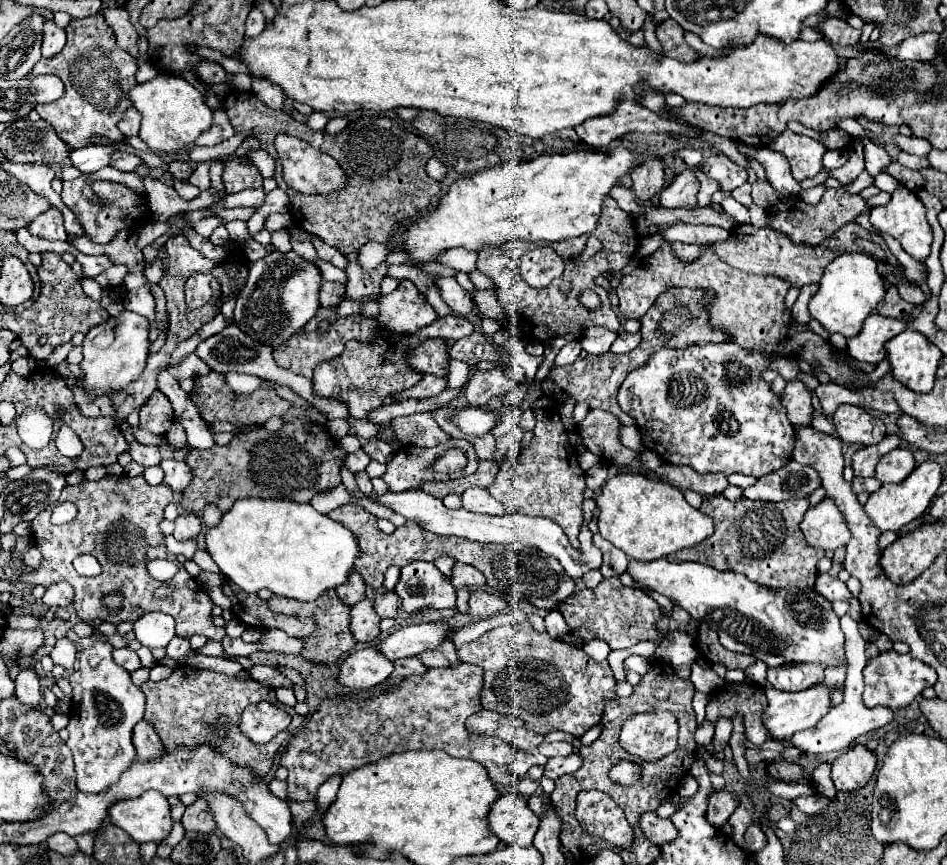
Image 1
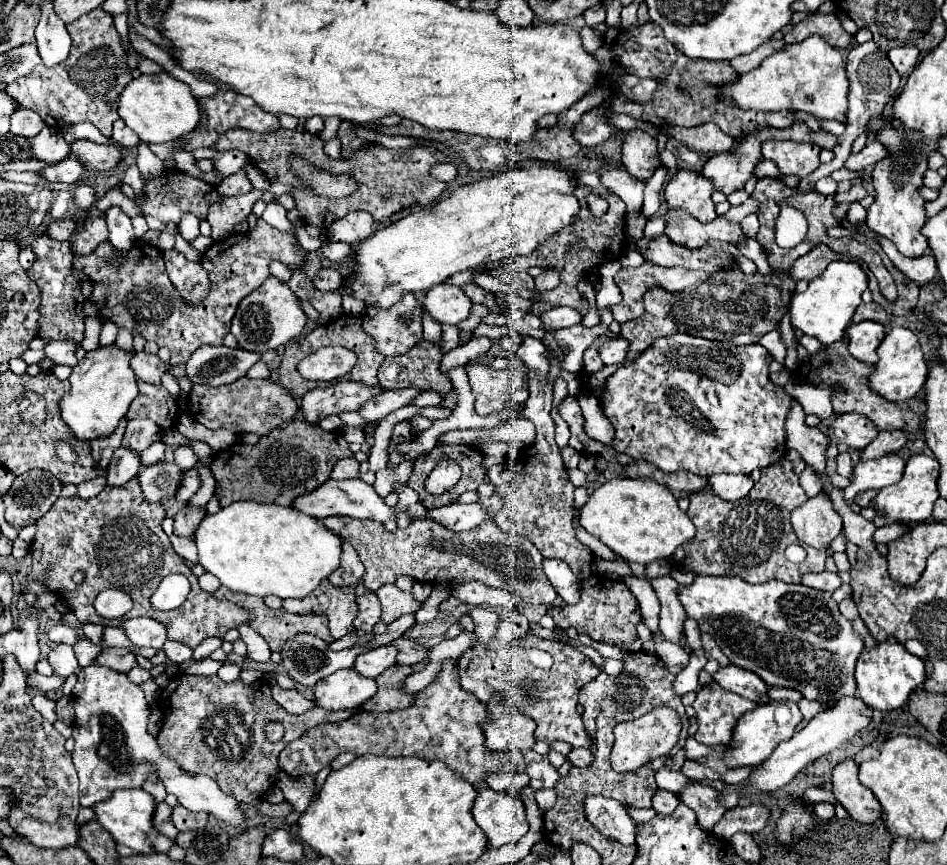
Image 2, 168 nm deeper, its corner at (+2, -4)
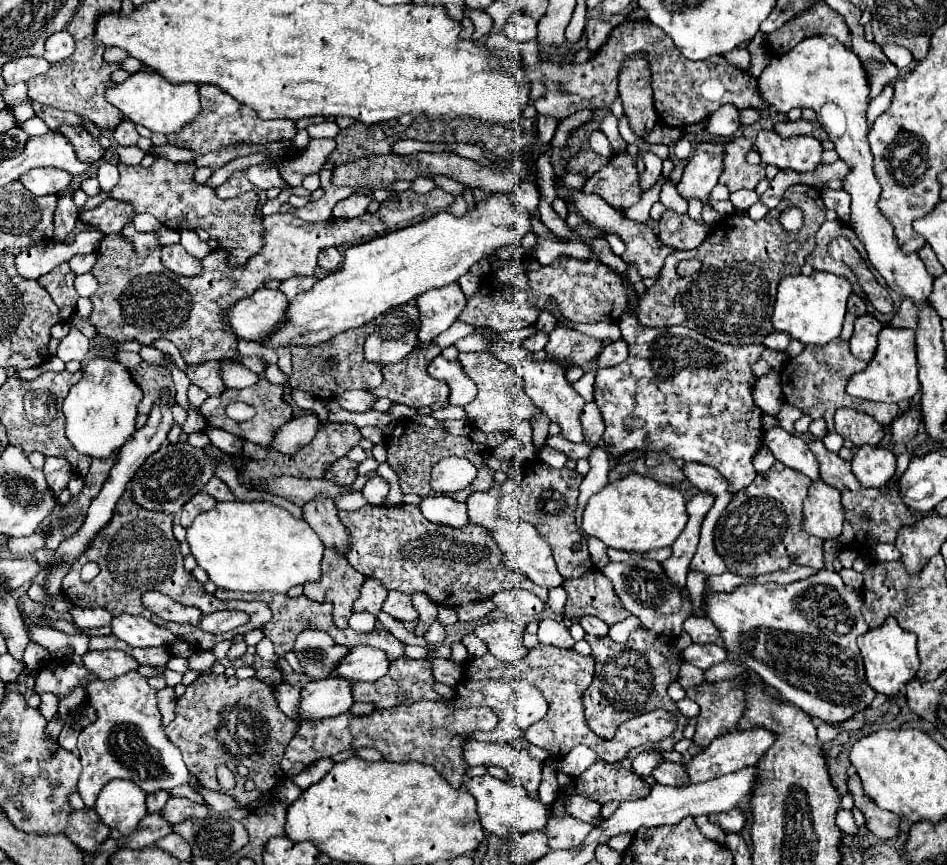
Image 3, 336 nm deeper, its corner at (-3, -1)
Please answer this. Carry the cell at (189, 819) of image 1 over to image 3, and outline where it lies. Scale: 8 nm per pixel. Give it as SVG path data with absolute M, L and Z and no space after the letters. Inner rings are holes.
M170 796L160 814L166 822L176 824L176 822L182 822L186 818L206 818L208 816L208 806L206 804L196 804L188 798Z

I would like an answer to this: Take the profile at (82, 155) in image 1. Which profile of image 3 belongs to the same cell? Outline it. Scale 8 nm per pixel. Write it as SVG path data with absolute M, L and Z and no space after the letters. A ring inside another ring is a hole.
M36 168L22 174L18 182L34 196L48 196L48 194L60 194L72 182L72 174L60 168Z

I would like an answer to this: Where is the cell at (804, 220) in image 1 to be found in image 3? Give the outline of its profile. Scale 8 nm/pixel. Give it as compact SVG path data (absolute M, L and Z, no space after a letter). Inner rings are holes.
M792 186L784 192L780 204L774 210L770 210L762 220L754 221L750 216L738 216L738 214L722 218L716 226L712 226L708 240L700 248L690 252L674 252L666 258L658 282L652 288L648 288L648 292L640 298L640 304L636 310L638 322L650 328L684 324L692 330L700 330L700 334L704 336L716 338L722 344L762 344L764 336L774 332L770 318L772 318L772 302L776 298L778 282L784 276L800 274L800 268L804 266L806 256L812 254L814 250L814 234L824 224L824 214L826 214L826 206L818 190L806 188L806 186ZM788 206L798 206L804 212L804 224L796 234L782 230L782 224L778 220L782 210L786 210ZM684 256L702 258L704 266L708 268L702 268L700 274L690 278L676 278L676 264L684 260Z

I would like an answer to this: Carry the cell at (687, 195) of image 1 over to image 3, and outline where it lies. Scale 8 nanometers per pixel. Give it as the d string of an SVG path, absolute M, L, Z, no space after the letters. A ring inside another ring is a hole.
M700 142L694 150L694 154L688 158L688 164L684 168L682 180L676 186L682 198L700 198L704 202L702 220L708 226L714 226L720 222L720 214L708 204L708 196L712 188L718 184L718 178L724 170L722 164L724 156L724 144L720 142Z

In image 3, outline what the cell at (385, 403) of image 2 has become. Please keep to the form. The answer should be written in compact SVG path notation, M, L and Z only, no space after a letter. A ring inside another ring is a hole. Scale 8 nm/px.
M348 390L342 396L338 396L336 400L344 410L350 410L350 412L370 410L370 406L376 402L376 398L370 392L364 392L364 390Z

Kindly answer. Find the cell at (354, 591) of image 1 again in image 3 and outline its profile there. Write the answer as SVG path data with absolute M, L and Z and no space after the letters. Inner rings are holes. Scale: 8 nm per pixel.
M316 496L312 502L308 502L304 508L306 522L314 528L314 532L320 536L324 546L336 546L342 554L348 552L348 532L338 520L338 510L332 498L328 496Z

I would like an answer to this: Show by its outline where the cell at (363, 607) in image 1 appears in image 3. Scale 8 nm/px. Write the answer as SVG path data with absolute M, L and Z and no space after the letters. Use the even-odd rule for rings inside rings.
M366 578L360 590L360 598L354 602L354 612L372 612L378 614L382 610L382 602L386 600L388 590L376 578Z

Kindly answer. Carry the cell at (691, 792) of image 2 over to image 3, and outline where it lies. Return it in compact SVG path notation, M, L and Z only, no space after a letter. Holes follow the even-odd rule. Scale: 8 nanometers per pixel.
M666 760L652 770L652 776L658 784L666 784L666 786L684 786L688 782L684 774L684 766L678 762L666 762Z

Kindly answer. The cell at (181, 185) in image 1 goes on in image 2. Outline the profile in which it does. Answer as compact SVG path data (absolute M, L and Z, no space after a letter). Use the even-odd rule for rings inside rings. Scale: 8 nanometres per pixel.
M191 213L183 215L181 221L179 221L179 233L185 241L191 241L191 239L199 237L199 219Z

